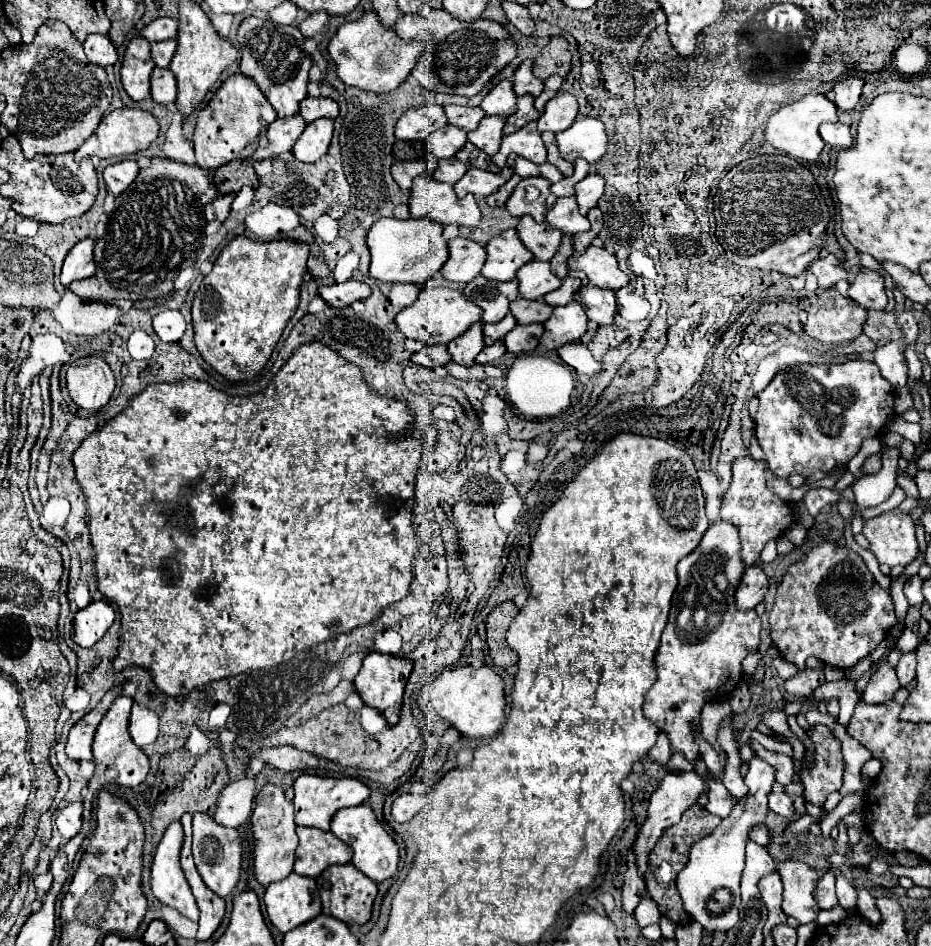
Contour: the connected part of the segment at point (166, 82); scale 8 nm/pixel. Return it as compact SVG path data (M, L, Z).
M155 68L151 74L151 96L157 104L177 100L177 80L167 68Z

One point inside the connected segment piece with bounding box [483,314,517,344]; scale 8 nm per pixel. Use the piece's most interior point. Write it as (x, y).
(492, 332)

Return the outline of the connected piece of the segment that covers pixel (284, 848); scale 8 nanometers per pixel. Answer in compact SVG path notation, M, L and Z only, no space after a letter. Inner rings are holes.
M263 786L263 790L255 798L255 810L253 810L253 834L255 834L255 876L261 886L269 886L273 882L283 880L293 872L295 862L295 848L297 848L297 834L295 834L295 822L293 822L293 804L287 800L281 788L277 786Z

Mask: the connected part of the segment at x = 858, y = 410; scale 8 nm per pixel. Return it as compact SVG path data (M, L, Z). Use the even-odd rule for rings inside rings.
M849 360L831 366L803 364L777 372L773 382L757 394L759 410L755 416L755 436L765 452L767 466L779 478L789 478L791 474L809 478L815 472L829 472L831 468L849 462L865 438L883 434L887 418L893 414L893 394L895 390L881 378L877 364L869 360Z

